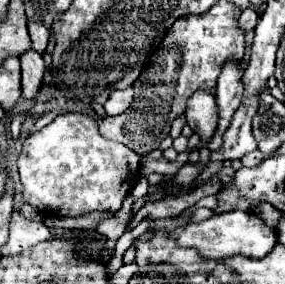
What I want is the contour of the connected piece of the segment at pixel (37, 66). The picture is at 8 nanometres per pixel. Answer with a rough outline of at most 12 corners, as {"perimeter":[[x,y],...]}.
{"perimeter":[[28,49],[20,55],[22,97],[32,99],[42,83],[44,59]]}

